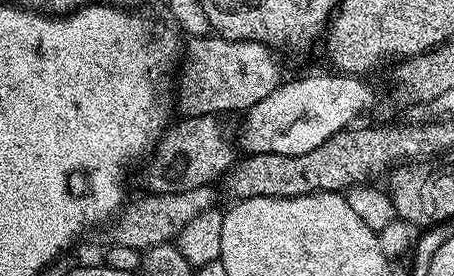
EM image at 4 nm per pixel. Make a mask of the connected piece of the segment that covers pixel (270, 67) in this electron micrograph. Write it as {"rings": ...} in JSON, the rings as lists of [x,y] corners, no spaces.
{"rings":[[[194,36],[189,41],[187,46],[185,43],[184,57],[180,62],[182,83],[178,86],[178,104],[176,100],[179,115],[227,116],[233,110],[245,112],[264,100],[268,92],[277,89],[284,81],[282,66],[278,63],[279,55],[264,44],[221,36]]]}

